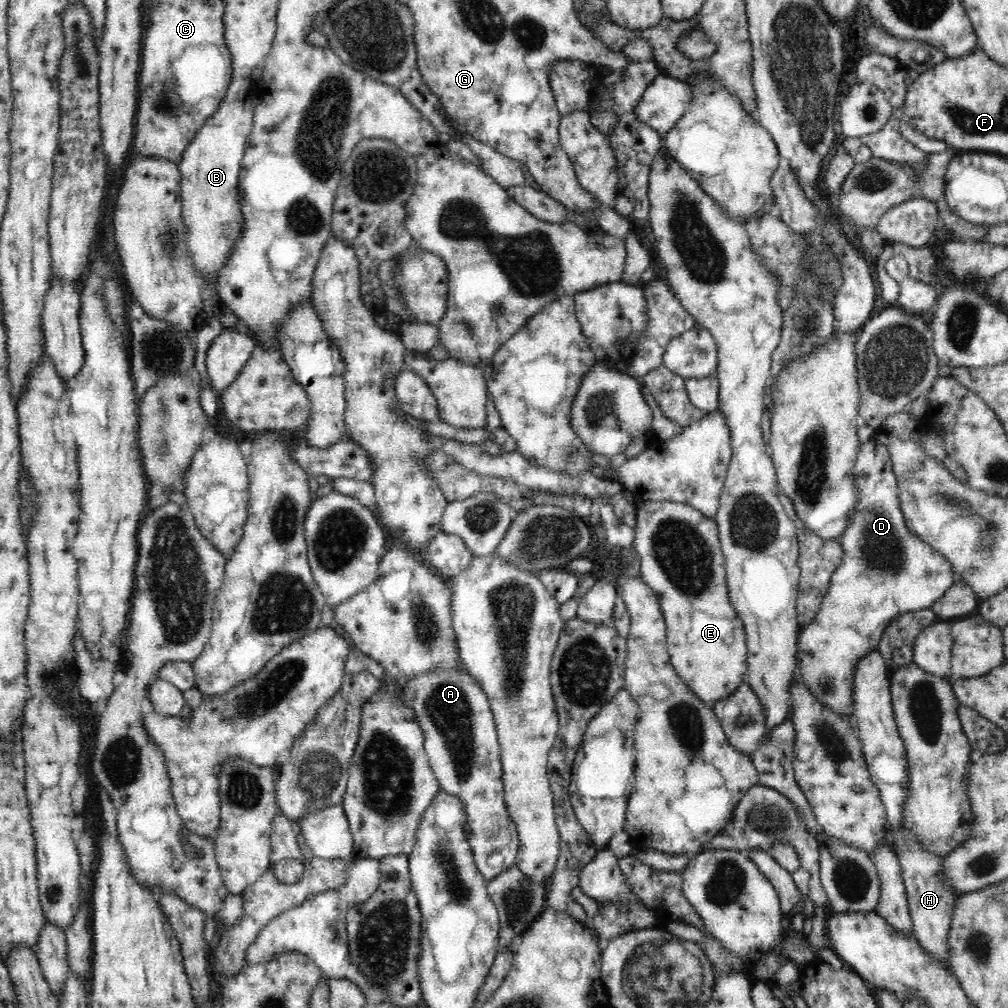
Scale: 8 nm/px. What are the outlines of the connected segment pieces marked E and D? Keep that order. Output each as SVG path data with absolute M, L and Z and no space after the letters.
M643 501L644 504L636 509L636 530L634 532L634 543L637 555L639 556L639 577L660 597L660 609L663 612L665 623L667 626L667 649L669 659L676 671L676 674L686 683L686 686L698 698L702 699L706 704L712 706L717 700L723 699L725 696L731 695L740 683L746 680L747 671L747 634L743 625L743 620L732 607L729 600L729 590L725 577L725 560L721 543L719 540L719 527L715 518L704 516L699 510L687 506L685 503L671 501Z
M876 437L863 439L856 452L856 463L853 466L853 477L857 487L857 504L854 508L852 523L845 529L839 541L842 543L844 558L842 564L836 568L830 580L830 588L826 594L821 609L814 620L801 629L798 636L797 666L799 675L802 675L808 690L826 707L851 718L853 690L853 672L859 660L871 651L878 648L884 624L892 620L892 612L884 612L880 604L884 598L894 599L899 612L917 611L931 608L948 588L955 583L952 565L948 559L936 549L927 550L927 545L920 537L912 533L904 521L902 506L900 505L900 489L894 473L892 460L888 448L878 442Z

